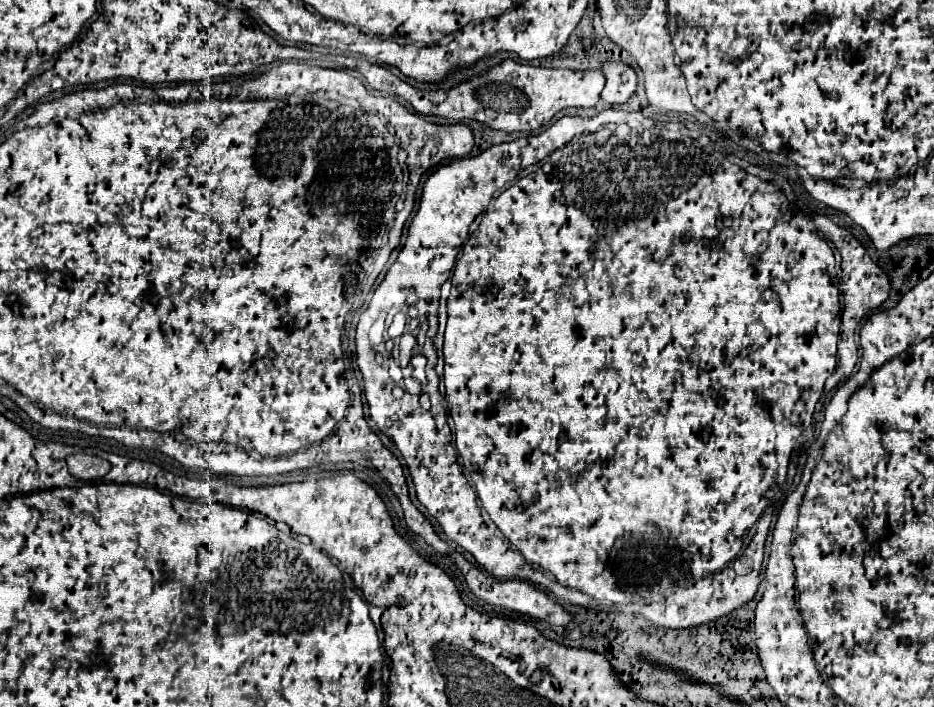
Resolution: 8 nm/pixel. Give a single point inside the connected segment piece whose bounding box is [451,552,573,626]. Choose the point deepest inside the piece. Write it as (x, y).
(524, 598)

